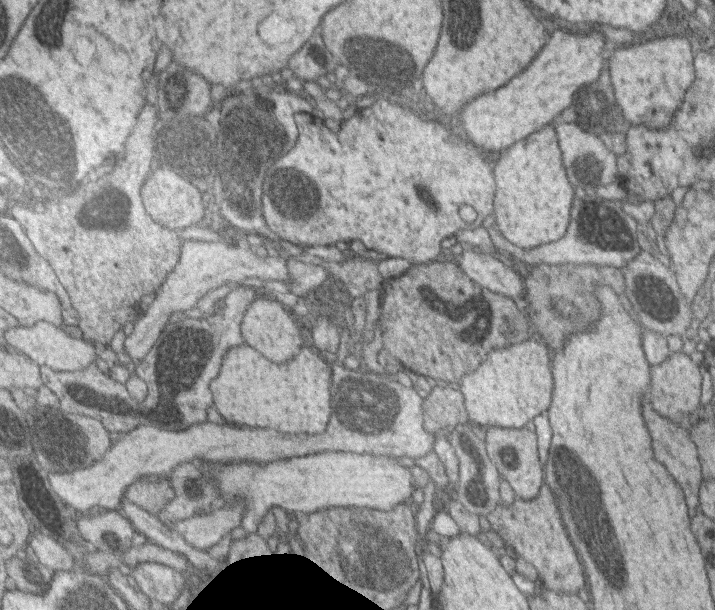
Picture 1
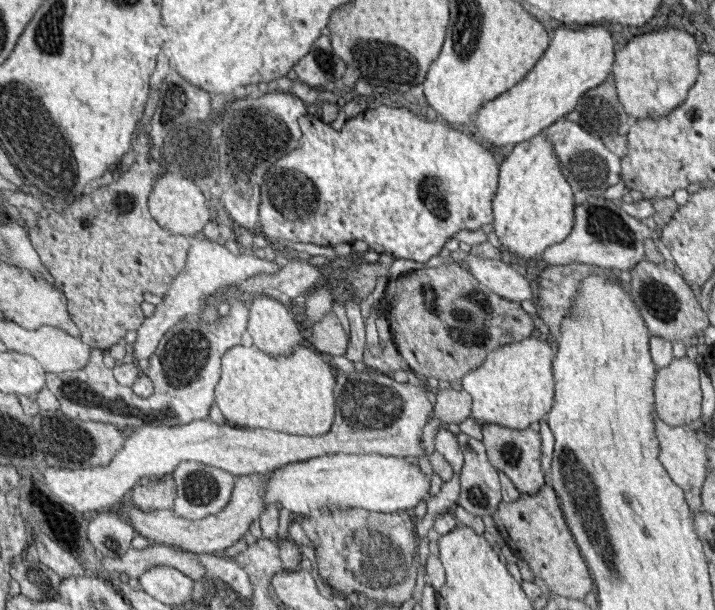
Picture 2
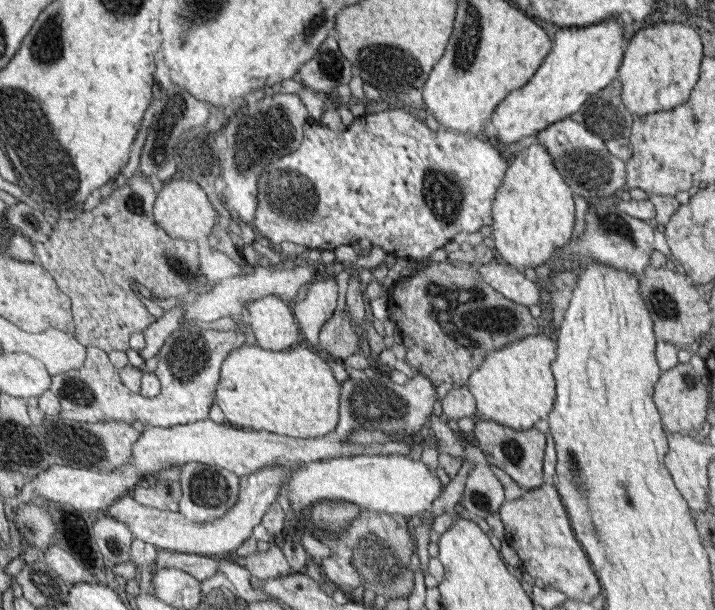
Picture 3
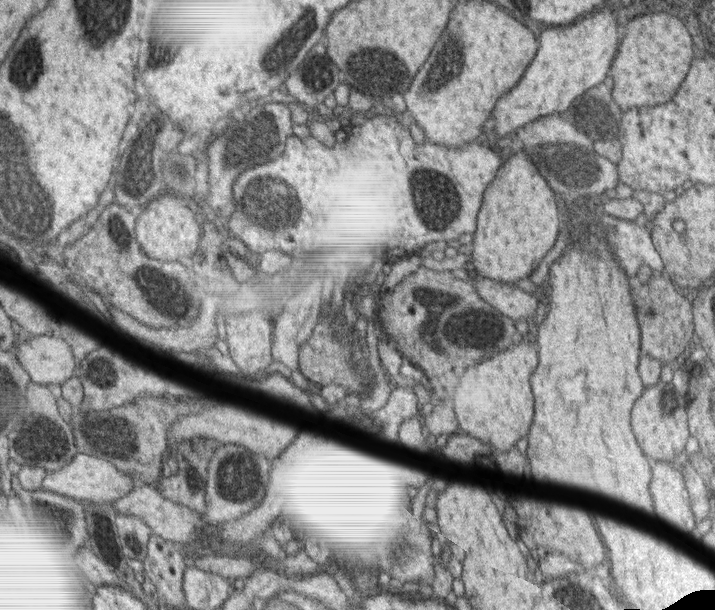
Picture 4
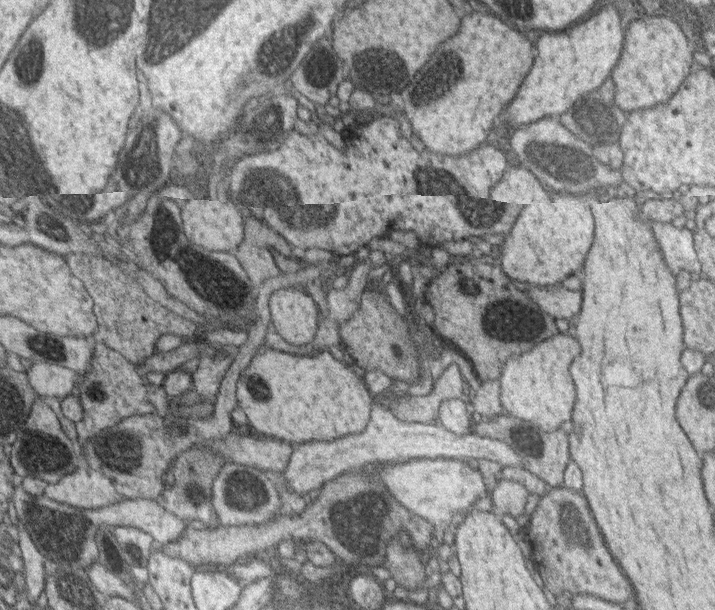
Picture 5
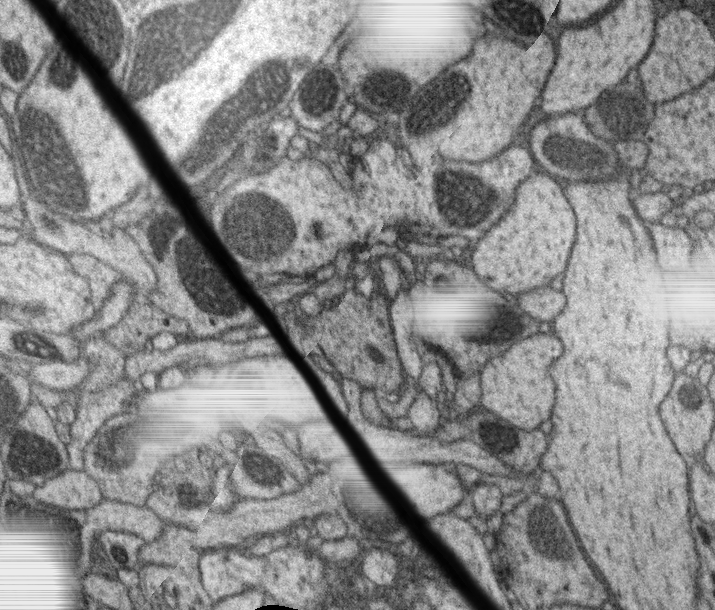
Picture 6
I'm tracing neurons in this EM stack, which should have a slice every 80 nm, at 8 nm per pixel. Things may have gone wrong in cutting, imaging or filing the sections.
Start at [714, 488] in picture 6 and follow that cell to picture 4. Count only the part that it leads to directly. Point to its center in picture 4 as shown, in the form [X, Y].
[668, 487]

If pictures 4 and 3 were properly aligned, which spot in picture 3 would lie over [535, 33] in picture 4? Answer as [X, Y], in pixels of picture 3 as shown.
[549, 37]

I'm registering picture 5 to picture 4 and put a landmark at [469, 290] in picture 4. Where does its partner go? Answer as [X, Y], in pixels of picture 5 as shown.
[506, 284]

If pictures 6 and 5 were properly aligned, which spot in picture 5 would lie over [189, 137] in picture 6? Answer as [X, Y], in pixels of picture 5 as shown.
[203, 108]

